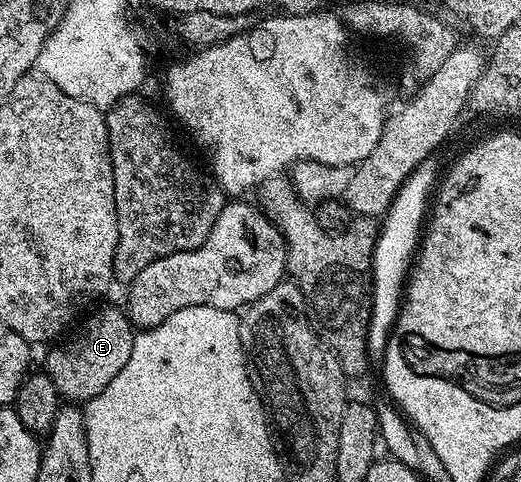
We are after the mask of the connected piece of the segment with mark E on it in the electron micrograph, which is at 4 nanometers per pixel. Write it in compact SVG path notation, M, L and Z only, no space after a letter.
M105 305L97 308L83 323L83 330L72 341L59 345L47 353L47 365L45 372L53 379L60 398L67 403L86 403L93 400L113 379L117 379L117 371L129 363L129 355L133 355L133 343L135 342L136 330L126 312L119 306Z

